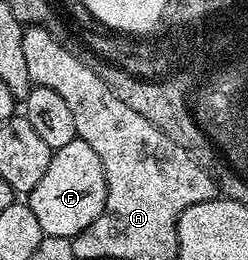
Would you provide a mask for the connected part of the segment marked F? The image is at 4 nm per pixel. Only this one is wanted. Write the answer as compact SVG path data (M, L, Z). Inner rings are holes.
M76 139L69 146L61 146L51 153L49 170L41 177L41 182L33 186L29 194L29 203L33 214L37 214L37 222L41 222L44 236L76 236L89 222L101 214L105 206L105 198L109 189L105 182L105 170L101 166L101 158L93 151L89 142Z

